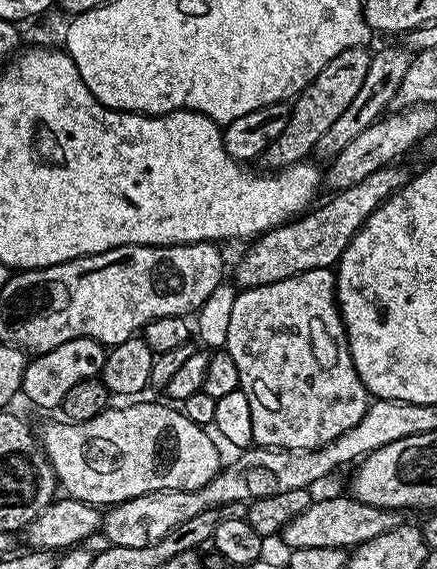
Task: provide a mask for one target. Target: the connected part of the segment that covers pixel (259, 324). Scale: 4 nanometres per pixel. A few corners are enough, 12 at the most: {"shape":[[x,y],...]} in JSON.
{"shape":[[335,270],[240,289],[253,443],[316,450],[369,395]]}

